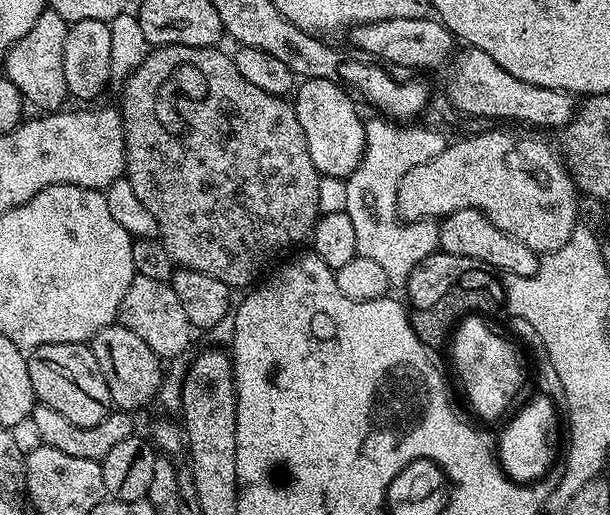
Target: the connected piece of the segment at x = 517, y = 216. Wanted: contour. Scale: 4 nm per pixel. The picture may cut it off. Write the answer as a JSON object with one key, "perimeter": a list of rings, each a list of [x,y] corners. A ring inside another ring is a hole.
{"perimeter":[[[492,126],[489,132],[476,132],[465,140],[449,143],[437,156],[431,156],[426,162],[406,170],[402,182],[398,182],[396,210],[399,219],[405,222],[425,218],[443,218],[454,210],[476,208],[498,230],[510,238],[518,238],[522,246],[530,246],[538,254],[547,254],[566,246],[570,234],[577,228],[576,196],[578,189],[572,181],[567,166],[557,149],[552,148],[540,136],[523,136],[523,131],[503,132],[503,127]]]}

